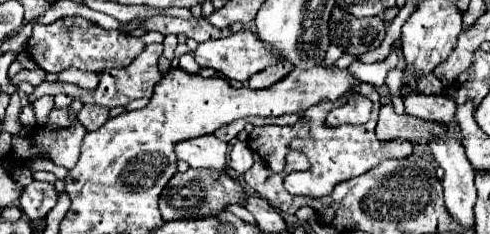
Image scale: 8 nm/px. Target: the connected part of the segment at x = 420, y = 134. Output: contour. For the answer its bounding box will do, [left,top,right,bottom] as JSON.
[376,104,446,144]

